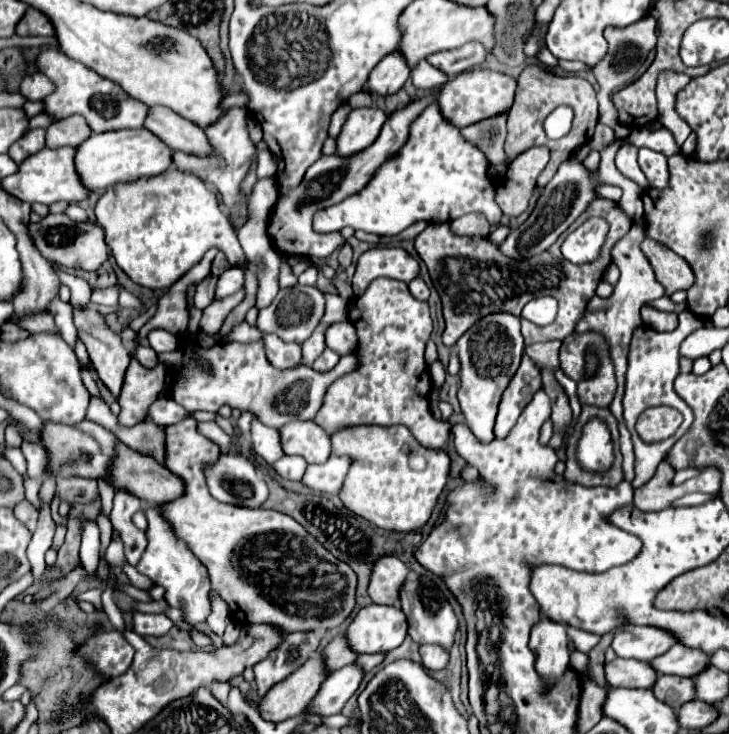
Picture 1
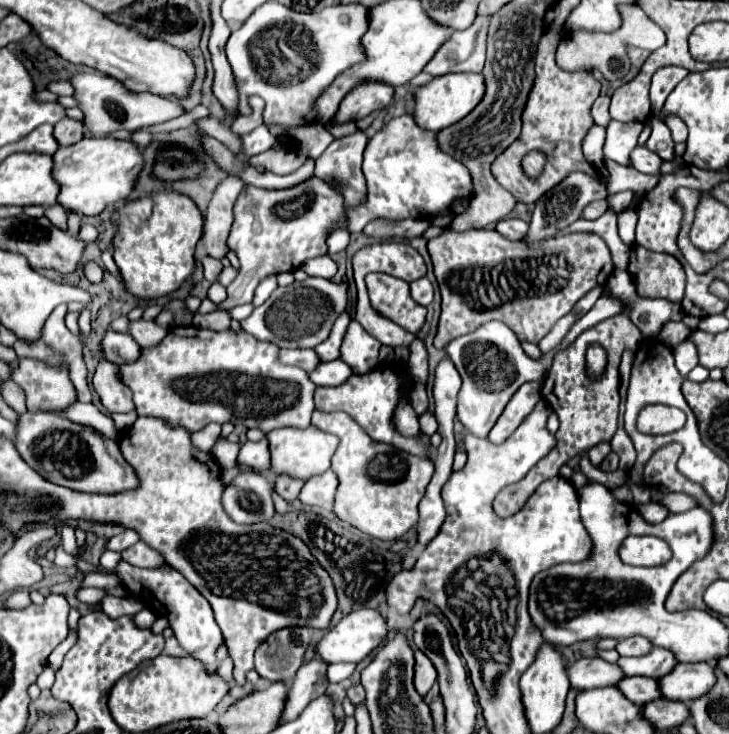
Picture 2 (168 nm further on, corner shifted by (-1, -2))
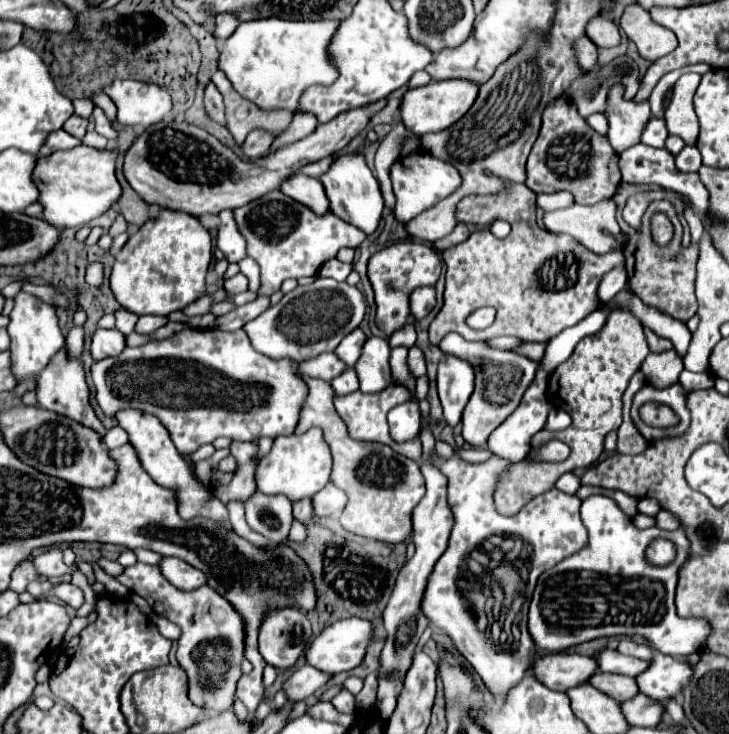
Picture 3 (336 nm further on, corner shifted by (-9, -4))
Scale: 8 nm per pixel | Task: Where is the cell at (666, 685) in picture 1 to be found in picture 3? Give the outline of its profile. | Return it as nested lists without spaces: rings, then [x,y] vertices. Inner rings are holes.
[[[597,672],[587,680],[587,684],[597,688],[599,692],[611,696],[617,702],[625,702],[627,698],[633,698],[639,692],[639,690],[635,690],[635,680],[633,678],[623,678],[621,674]]]

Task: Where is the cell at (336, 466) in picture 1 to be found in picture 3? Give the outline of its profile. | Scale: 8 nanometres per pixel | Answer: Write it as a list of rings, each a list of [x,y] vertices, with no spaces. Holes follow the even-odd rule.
[[[331,482],[313,496],[313,508],[315,508],[315,516],[331,516],[335,512],[341,512],[347,504],[347,496],[343,494],[343,490],[335,488]]]

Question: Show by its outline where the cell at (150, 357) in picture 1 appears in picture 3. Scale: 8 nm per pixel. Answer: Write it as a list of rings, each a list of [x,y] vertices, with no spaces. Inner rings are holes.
[[[95,330],[91,338],[91,356],[95,360],[103,360],[115,354],[121,354],[125,348],[125,336],[119,330]]]

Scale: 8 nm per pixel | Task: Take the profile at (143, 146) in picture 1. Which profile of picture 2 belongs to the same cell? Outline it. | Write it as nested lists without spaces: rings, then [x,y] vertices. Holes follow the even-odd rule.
[[[83,138],[81,142],[59,148],[55,154],[55,178],[59,180],[59,204],[65,210],[75,210],[85,216],[101,214],[109,204],[129,198],[145,166],[143,148],[131,140],[117,138]]]

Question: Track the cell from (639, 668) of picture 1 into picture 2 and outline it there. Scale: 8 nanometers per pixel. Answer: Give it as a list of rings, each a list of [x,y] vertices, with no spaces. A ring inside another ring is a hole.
[[[581,658],[569,668],[569,680],[573,688],[607,688],[615,686],[625,678],[617,664],[609,664],[601,658]]]

